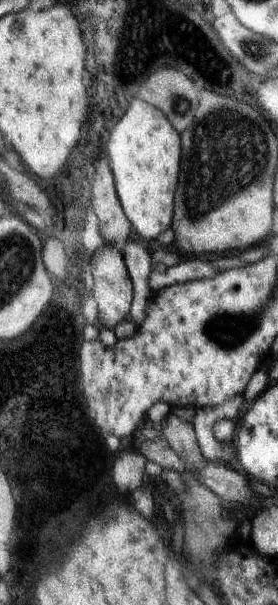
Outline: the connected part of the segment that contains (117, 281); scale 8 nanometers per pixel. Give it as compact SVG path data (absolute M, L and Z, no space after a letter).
M105 245L101 252L92 256L92 279L90 296L94 296L98 305L97 324L112 329L116 324L128 320L128 314L133 299L133 284L129 277L120 247Z

